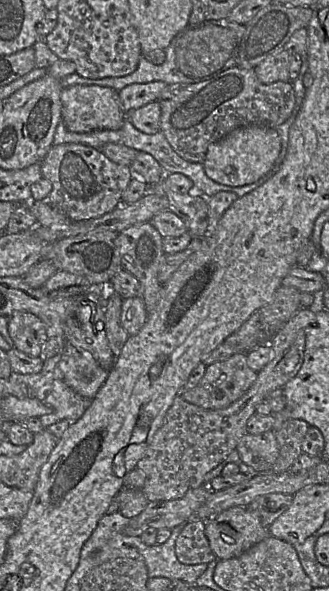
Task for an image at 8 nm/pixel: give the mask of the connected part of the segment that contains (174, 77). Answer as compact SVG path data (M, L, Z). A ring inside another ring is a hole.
M228 18L207 20L198 24L188 25L179 32L164 49L166 59L160 65L154 64L146 57L142 56L136 70L129 75L123 77L88 79L81 77L75 72L62 80L62 86L100 85L120 91L125 86L132 83L148 83L152 81L162 81L167 85L176 83L196 83L211 77L220 70L236 66L236 51L245 30L245 25L233 22Z

